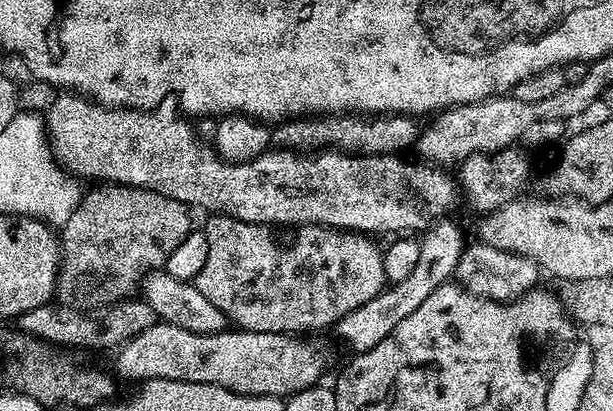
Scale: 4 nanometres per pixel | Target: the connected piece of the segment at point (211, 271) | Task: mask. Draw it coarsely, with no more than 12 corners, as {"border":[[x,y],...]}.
{"border":[[215,215],[193,281],[244,331],[334,328],[388,286],[380,244]]}

